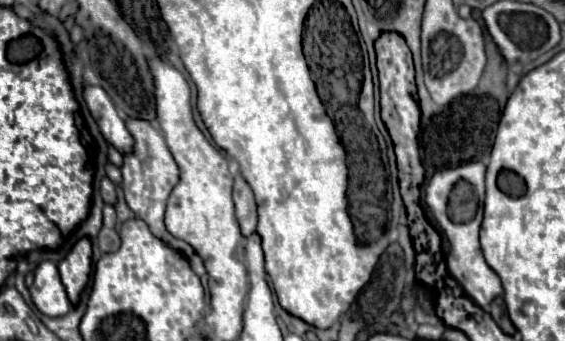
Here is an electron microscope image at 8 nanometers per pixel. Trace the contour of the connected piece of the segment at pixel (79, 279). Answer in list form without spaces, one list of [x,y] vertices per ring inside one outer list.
[[[81,237],[71,251],[65,255],[63,261],[59,261],[59,273],[61,281],[65,283],[65,289],[69,291],[69,299],[75,305],[79,301],[81,289],[87,285],[89,273],[91,273],[91,241],[89,237]]]

